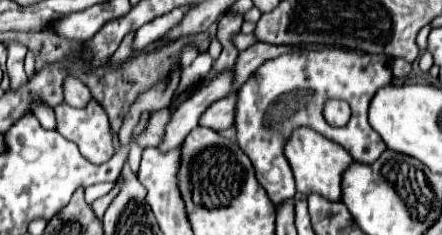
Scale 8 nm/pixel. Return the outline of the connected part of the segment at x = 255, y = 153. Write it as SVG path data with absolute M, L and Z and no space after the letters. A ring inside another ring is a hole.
M304 46L306 54L298 56L298 54L282 54L270 62L266 62L264 66L260 66L252 78L248 78L248 82L238 90L238 104L236 104L236 138L240 148L248 154L248 158L252 160L254 168L256 168L256 178L262 184L262 188L268 192L270 200L274 204L280 204L286 198L294 198L296 194L296 186L294 186L294 174L292 168L288 164L288 158L284 156L284 146L288 142L288 138L292 136L292 132L296 128L314 128L316 132L320 132L324 138L344 146L350 156L356 162L364 162L364 164L372 164L376 162L376 158L380 158L380 154L386 150L384 140L380 138L380 134L376 134L376 130L372 130L372 126L368 126L368 106L372 102L372 96L376 90L388 86L392 82L392 56L388 54L360 54L356 50L344 50L337 46ZM328 100L344 100L350 104L352 108L352 116L350 122L346 126L330 126L324 120L324 104Z

